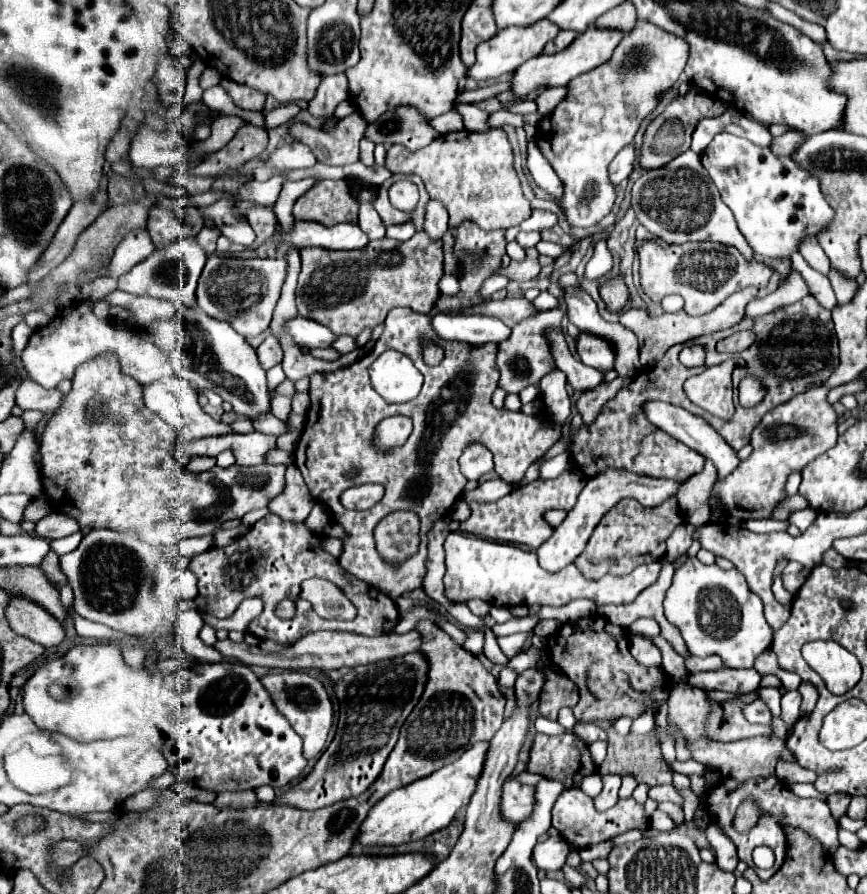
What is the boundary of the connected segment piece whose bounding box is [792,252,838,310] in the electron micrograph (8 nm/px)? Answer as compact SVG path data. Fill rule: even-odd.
M798 252L792 256L792 266L800 272L800 276L804 278L804 282L808 284L810 294L812 294L818 302L822 302L822 306L824 306L826 310L834 310L834 308L838 306L838 300L836 300L836 294L834 294L834 290L832 290L832 284L830 284L830 278L828 278L828 276L824 276L824 274L820 274L820 272L816 272L814 268L810 268L810 266L806 264L806 260L804 260Z

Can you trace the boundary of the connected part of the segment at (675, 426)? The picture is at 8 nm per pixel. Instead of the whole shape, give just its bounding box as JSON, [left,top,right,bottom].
[646,402,740,480]

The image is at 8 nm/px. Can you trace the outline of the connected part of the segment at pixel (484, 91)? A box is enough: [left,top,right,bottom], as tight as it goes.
[453,82,508,108]

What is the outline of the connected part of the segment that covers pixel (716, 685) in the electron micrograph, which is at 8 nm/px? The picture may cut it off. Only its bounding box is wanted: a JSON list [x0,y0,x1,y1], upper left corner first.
[688,668,762,692]

